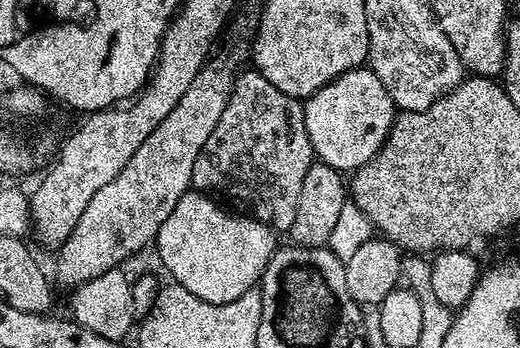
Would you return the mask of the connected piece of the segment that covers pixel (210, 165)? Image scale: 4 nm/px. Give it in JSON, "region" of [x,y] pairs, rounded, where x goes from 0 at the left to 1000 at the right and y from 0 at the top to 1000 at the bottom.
{"region":[[[477,195],[471,213],[456,210],[435,310],[427,310],[412,379],[404,379],[396,414],[388,414],[388,437],[381,437],[381,460],[373,460],[369,534],[387,552],[417,546],[440,557],[471,580],[494,638],[521,649],[531,667],[554,667],[573,609],[581,514],[602,463],[579,284],[535,264],[512,218]]]}

